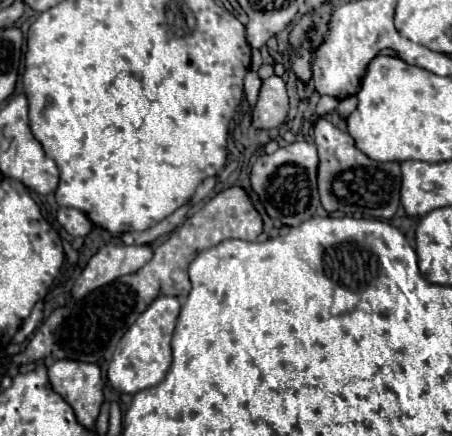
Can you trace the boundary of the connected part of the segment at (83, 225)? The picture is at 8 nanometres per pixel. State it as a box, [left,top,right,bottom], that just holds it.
[57,208,93,236]

